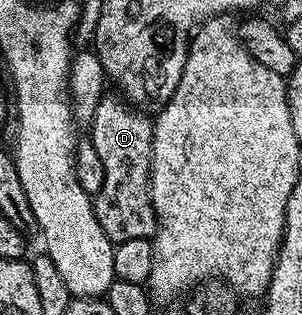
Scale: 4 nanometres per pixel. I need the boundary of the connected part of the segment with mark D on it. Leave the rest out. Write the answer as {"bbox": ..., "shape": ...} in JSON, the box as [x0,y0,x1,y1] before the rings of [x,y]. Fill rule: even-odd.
{"bbox":[88,93,158,244],"shape":[[[107,93],[89,115],[90,134],[88,140],[96,148],[100,156],[100,164],[104,164],[104,185],[98,194],[93,195],[94,211],[100,220],[100,228],[104,228],[104,236],[115,244],[124,240],[153,239],[158,230],[158,217],[150,199],[150,157],[152,156],[152,140],[154,139],[154,123],[149,113],[130,105],[117,93]]]}

